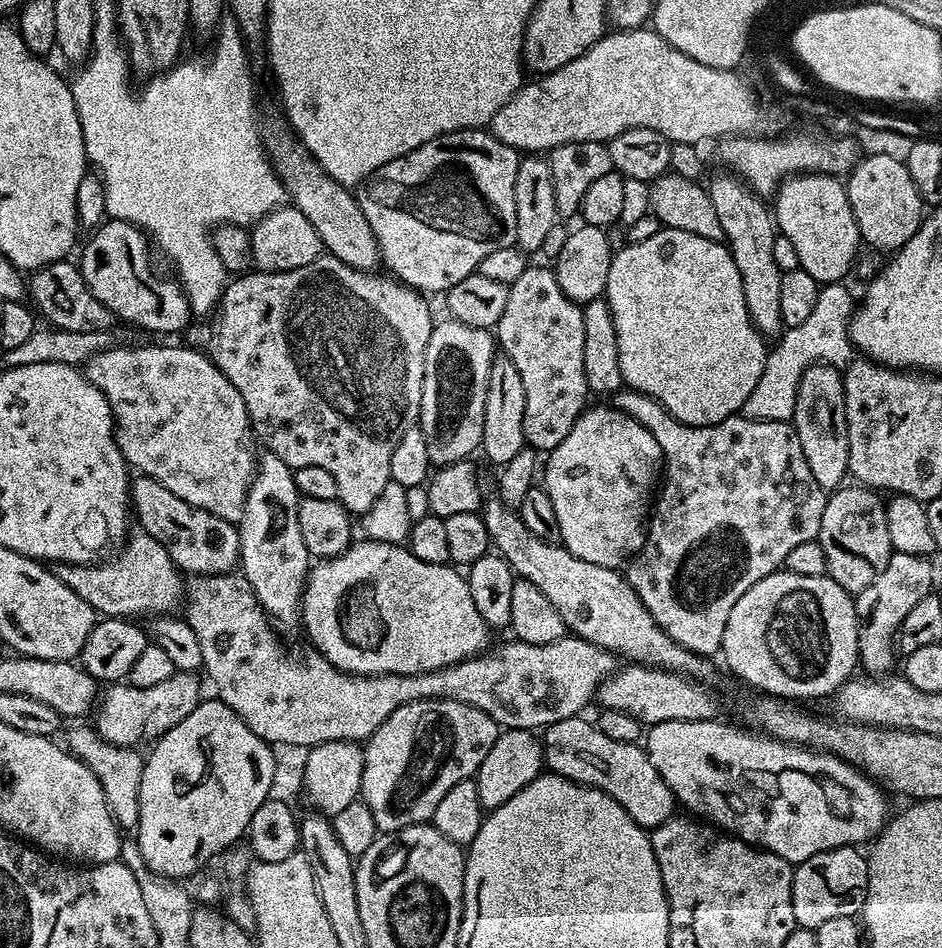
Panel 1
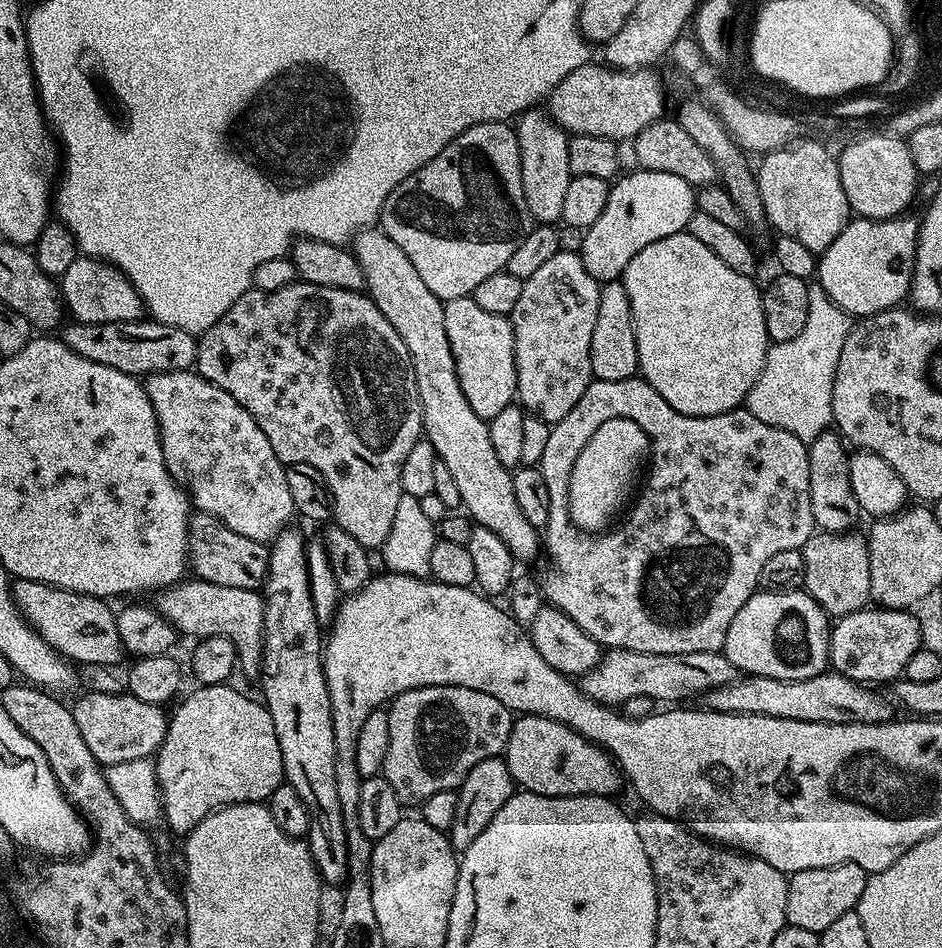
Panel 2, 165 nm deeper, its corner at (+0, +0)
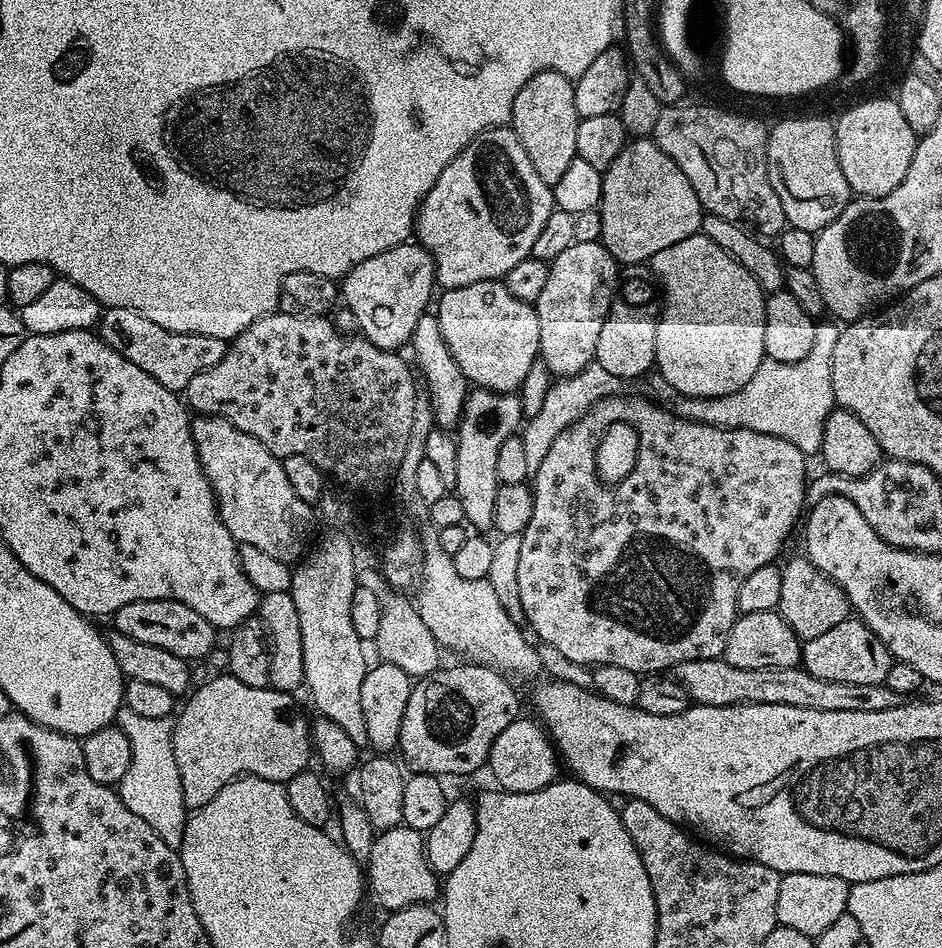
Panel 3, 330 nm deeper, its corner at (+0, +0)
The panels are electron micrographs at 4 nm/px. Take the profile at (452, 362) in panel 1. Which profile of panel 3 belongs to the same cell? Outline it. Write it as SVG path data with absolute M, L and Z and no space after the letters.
M487 280L441 291L435 308L434 315L440 323L442 338L446 338L446 346L469 385L489 388L491 392L516 392L520 389L526 374L530 374L530 366L538 363L540 355L538 314L533 305L514 298L514 294L510 294L500 280Z

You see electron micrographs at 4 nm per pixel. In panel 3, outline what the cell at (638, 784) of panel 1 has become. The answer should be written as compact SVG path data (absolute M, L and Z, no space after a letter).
M517 718L514 722L510 722L510 726L506 726L506 730L502 730L502 734L498 734L498 738L494 738L494 746L490 746L490 754L486 765L487 771L492 771L492 776L497 780L499 787L506 792L533 792L534 790L542 790L553 780L557 779L556 760L558 764L558 753L556 745L550 739L547 731L535 719L524 720L525 718Z

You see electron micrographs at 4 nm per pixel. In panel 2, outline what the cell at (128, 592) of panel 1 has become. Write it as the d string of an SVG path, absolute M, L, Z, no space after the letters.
M185 578L179 584L159 589L157 596L160 597L154 601L156 611L176 627L181 637L230 638L236 647L239 663L248 671L249 678L256 681L261 679L264 659L264 598L257 589L218 586L199 578Z

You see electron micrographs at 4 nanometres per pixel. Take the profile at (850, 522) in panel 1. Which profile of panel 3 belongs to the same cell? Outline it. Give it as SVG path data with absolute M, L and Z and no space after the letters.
M800 554L793 560L786 561L782 564L780 573L782 594L778 598L778 611L800 641L818 638L826 634L826 630L838 626L838 622L849 619L850 605L846 594L829 576L816 569L807 555Z

